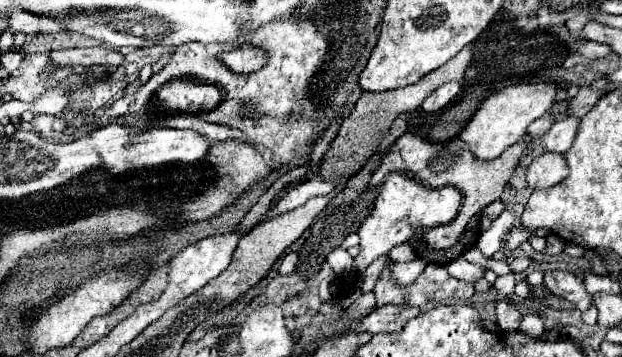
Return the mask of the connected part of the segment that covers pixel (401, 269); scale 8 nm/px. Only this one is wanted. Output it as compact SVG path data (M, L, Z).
M415 259L409 263L393 263L391 265L391 279L399 287L409 287L411 283L415 283L415 279L423 273L425 267L427 267L425 259Z

